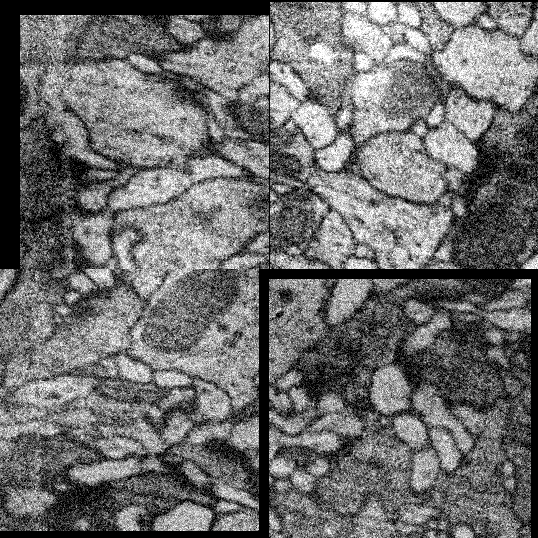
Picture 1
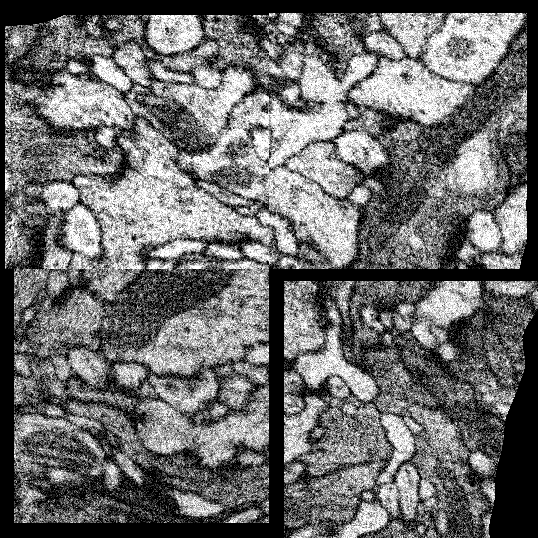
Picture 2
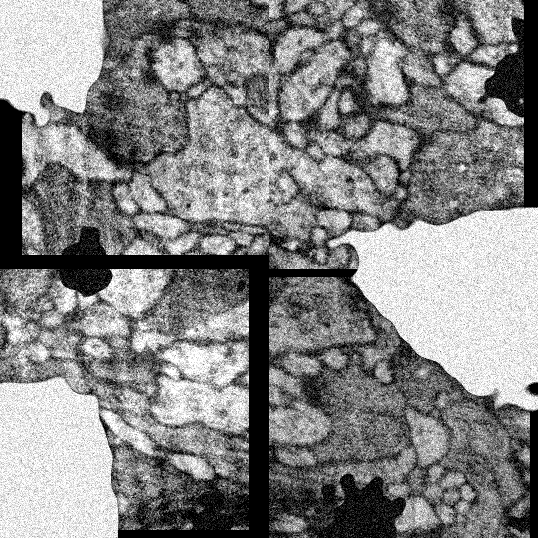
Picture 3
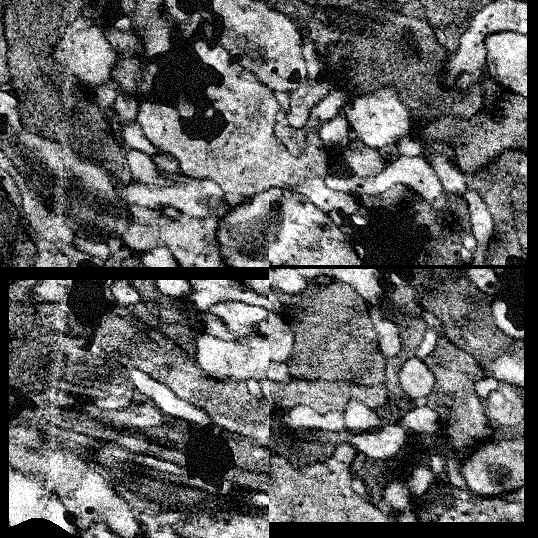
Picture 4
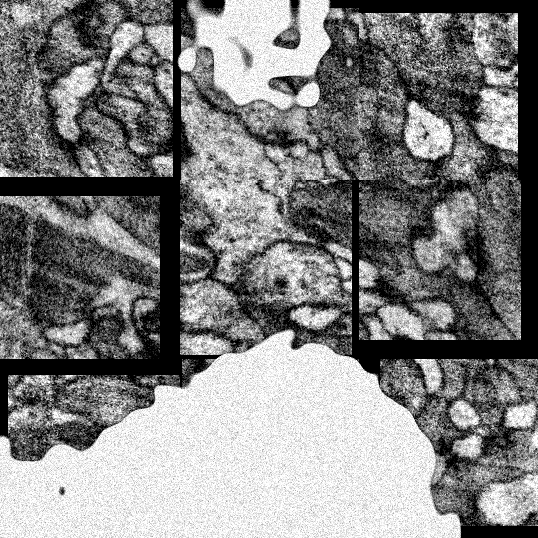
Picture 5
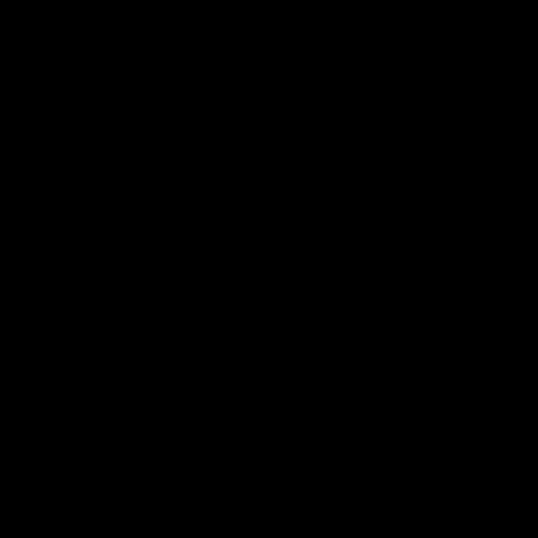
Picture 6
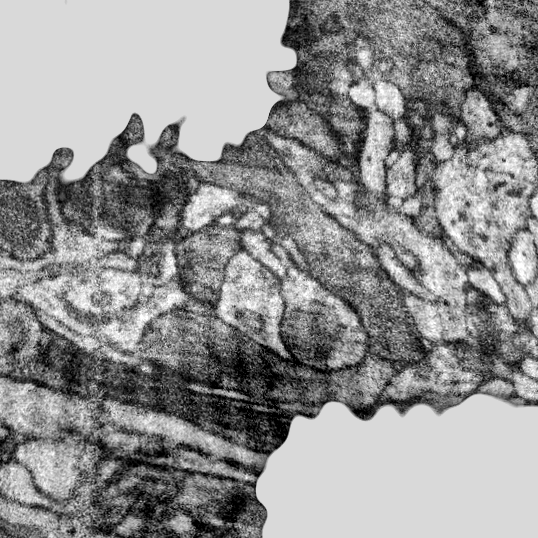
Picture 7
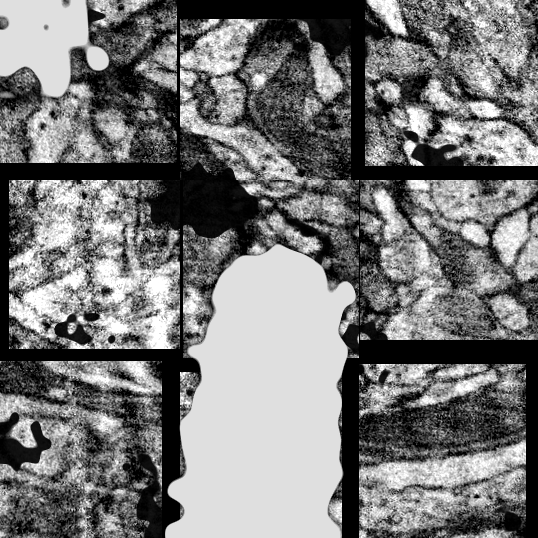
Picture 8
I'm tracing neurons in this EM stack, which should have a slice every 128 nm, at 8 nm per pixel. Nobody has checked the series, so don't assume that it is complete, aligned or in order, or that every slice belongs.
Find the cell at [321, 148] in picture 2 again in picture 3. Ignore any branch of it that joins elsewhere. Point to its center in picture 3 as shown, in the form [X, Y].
[385, 173]

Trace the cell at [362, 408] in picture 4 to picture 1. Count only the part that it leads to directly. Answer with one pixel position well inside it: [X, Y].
[421, 515]

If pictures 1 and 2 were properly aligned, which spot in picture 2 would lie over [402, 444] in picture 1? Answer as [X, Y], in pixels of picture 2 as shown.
[385, 437]

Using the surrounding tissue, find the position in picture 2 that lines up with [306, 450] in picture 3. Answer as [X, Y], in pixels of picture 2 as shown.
[288, 454]

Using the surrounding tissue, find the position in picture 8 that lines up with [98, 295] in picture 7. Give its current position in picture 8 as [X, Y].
[89, 301]

